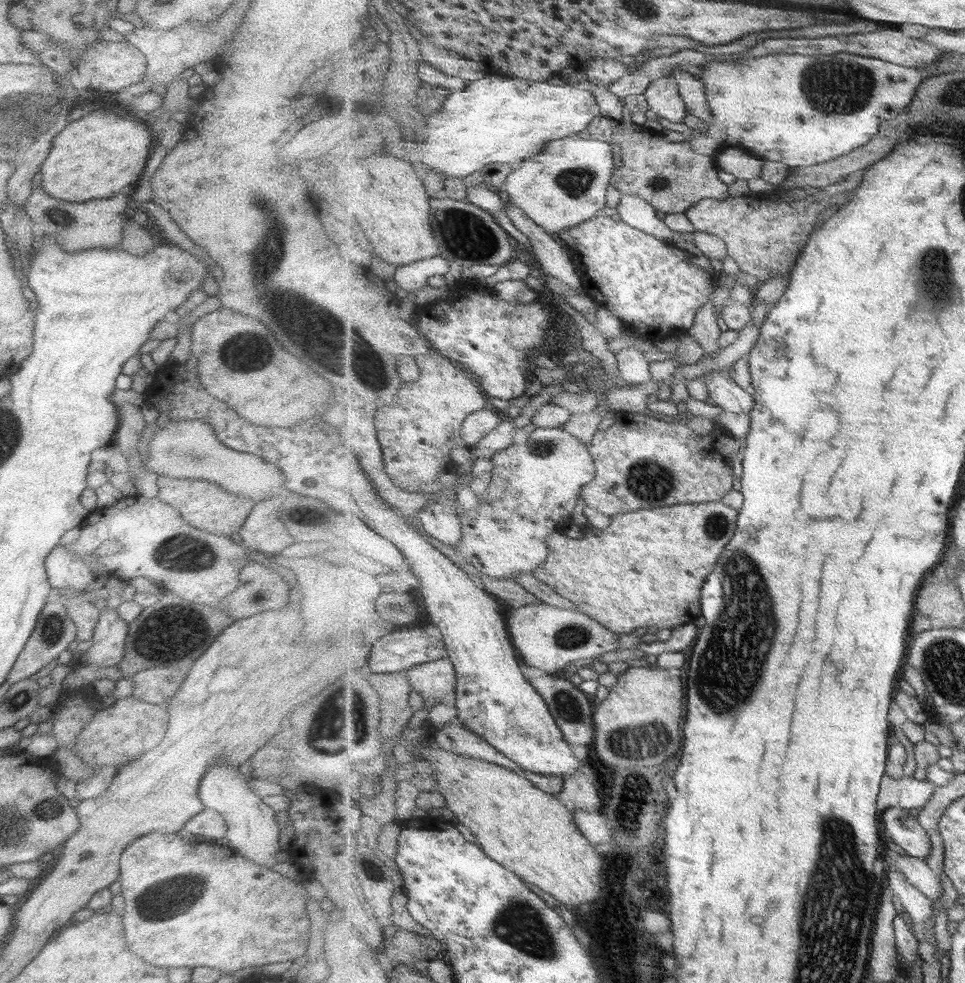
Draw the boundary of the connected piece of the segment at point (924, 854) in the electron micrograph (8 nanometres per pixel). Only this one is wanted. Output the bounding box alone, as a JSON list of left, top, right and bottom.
[883,807,934,860]

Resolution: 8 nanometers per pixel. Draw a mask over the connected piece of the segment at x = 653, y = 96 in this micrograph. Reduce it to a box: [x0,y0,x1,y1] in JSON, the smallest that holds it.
[645,75,689,122]

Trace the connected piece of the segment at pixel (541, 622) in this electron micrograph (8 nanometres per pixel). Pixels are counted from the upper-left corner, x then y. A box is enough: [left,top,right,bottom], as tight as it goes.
[507,603,616,674]

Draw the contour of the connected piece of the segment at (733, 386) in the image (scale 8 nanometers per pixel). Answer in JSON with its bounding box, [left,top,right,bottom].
[709,371,757,414]

